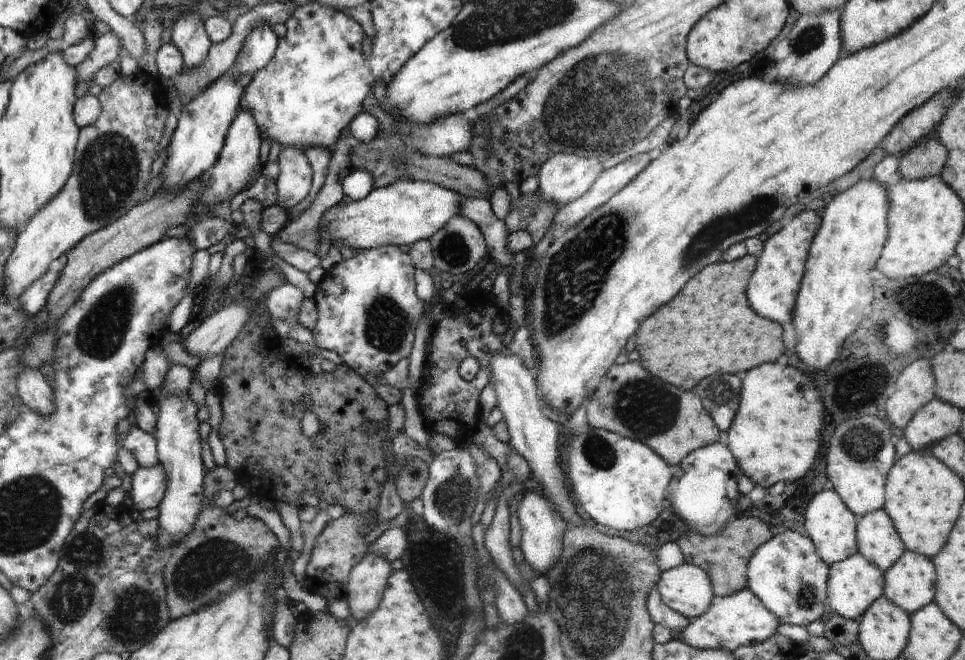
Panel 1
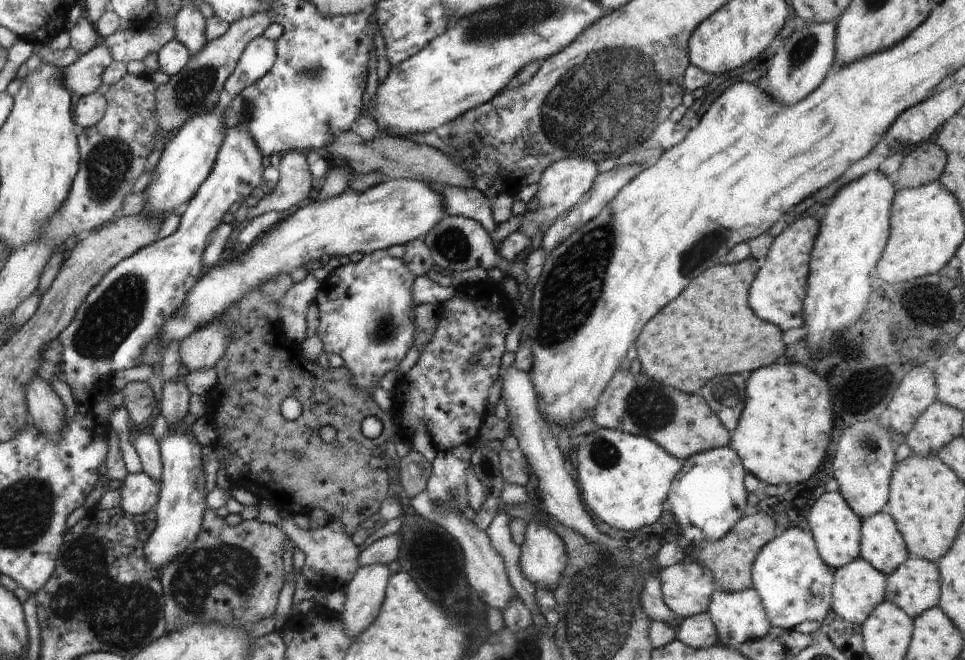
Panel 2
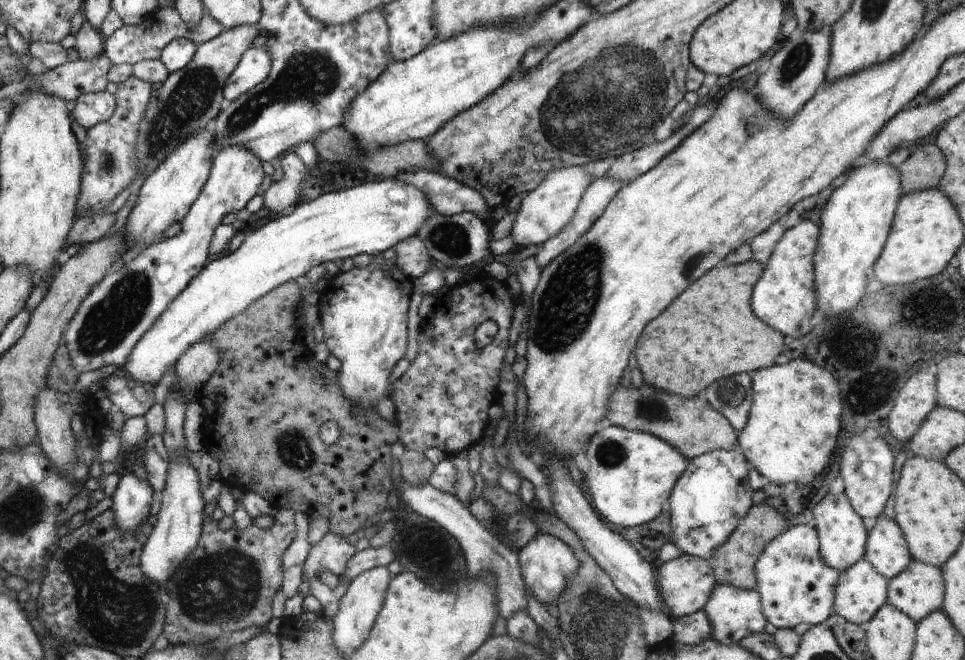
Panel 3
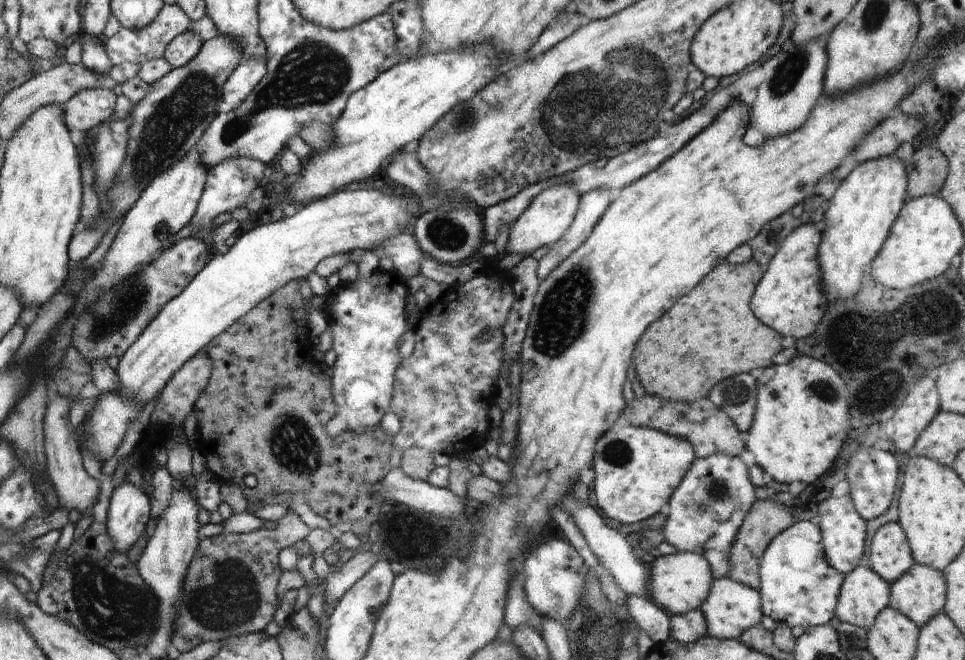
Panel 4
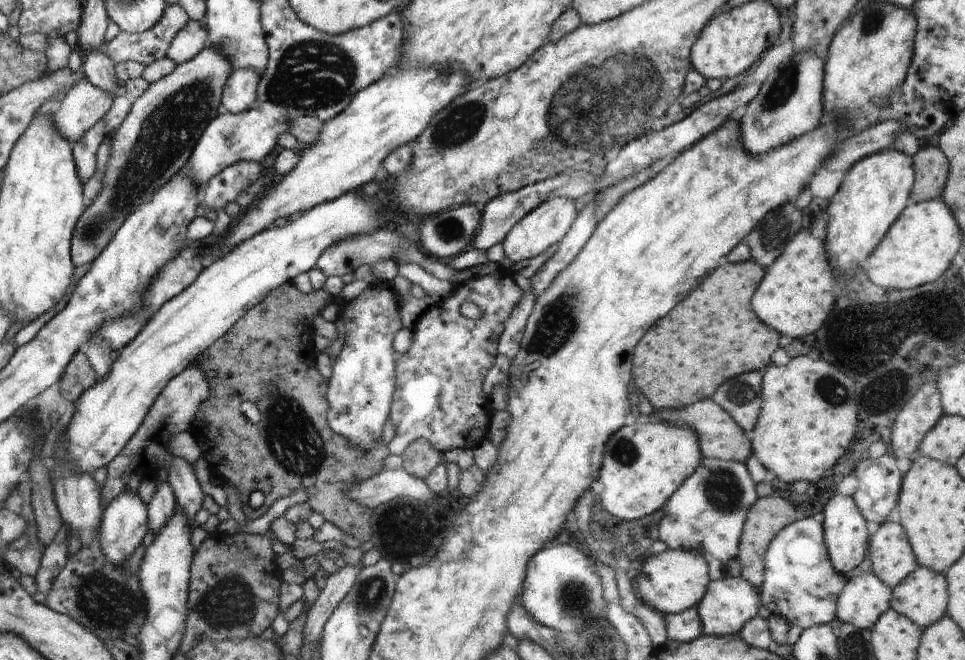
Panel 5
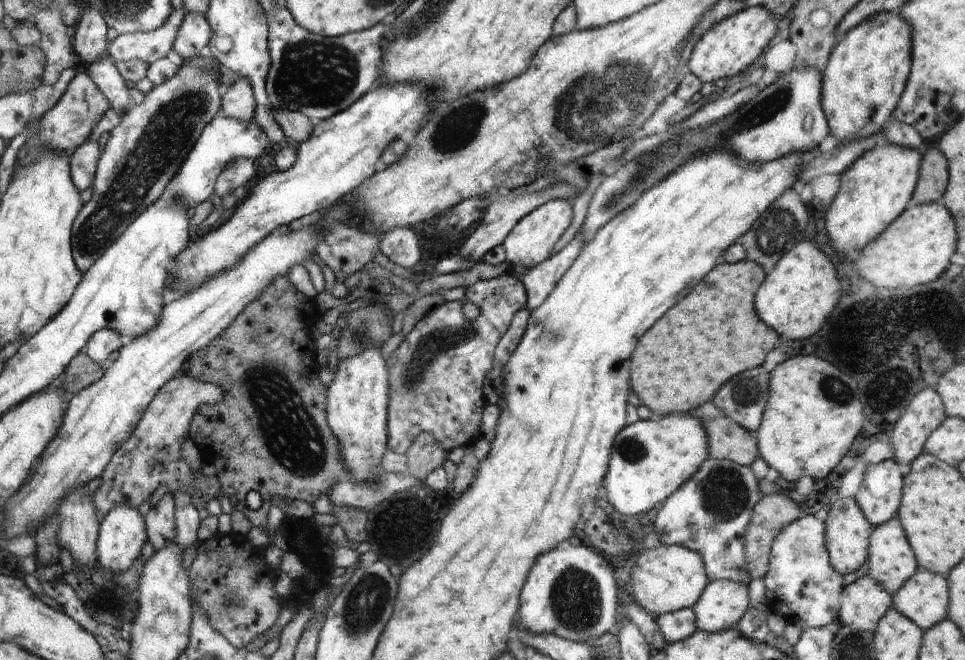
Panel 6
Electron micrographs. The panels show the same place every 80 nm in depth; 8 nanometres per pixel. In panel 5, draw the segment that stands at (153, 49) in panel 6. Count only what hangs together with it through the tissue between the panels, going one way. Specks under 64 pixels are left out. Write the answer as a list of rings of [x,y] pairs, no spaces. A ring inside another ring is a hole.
[[[179,4],[168,5],[167,10],[164,11],[163,18],[150,30],[144,31],[143,33],[127,33],[126,31],[120,31],[112,41],[104,44],[103,51],[108,55],[108,58],[115,63],[136,61],[145,67],[151,62],[167,56],[167,50],[172,39],[183,26],[188,24],[189,20],[188,14],[186,14],[186,11]]]

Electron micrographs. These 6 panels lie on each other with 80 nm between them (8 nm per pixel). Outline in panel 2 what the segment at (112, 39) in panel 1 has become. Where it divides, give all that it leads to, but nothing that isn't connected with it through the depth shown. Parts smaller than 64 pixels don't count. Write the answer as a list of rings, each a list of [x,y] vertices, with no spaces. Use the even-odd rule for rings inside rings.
[[[106,42],[102,46],[96,44],[90,52],[80,55],[74,64],[62,70],[62,84],[64,88],[68,88],[68,92],[76,96],[96,93],[103,83],[100,78],[102,72],[107,71],[113,61],[111,49],[106,46]]]

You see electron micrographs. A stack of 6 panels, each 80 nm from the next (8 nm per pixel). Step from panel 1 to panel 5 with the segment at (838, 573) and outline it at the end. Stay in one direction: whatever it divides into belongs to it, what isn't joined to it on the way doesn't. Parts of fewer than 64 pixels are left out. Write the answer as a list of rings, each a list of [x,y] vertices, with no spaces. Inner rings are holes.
[[[873,572],[846,581],[837,600],[836,614],[842,622],[870,629],[891,608],[892,591]]]

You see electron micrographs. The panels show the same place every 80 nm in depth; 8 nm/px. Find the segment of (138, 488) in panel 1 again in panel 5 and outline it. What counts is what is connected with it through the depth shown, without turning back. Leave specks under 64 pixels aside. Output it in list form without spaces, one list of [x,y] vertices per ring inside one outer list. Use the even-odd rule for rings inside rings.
[[[122,493],[108,503],[103,509],[103,517],[99,526],[100,546],[102,546],[106,560],[112,565],[124,565],[134,550],[140,546],[140,542],[144,540],[148,532],[146,524],[149,524],[149,514],[146,514],[146,506],[138,498],[138,494]]]

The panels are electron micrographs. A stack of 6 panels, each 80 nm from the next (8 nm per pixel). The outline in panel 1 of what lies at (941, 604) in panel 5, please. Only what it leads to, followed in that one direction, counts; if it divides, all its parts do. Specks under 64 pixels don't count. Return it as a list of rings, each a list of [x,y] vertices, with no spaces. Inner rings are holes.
[[[904,550],[883,574],[883,595],[908,615],[934,601],[936,572],[926,556]]]

